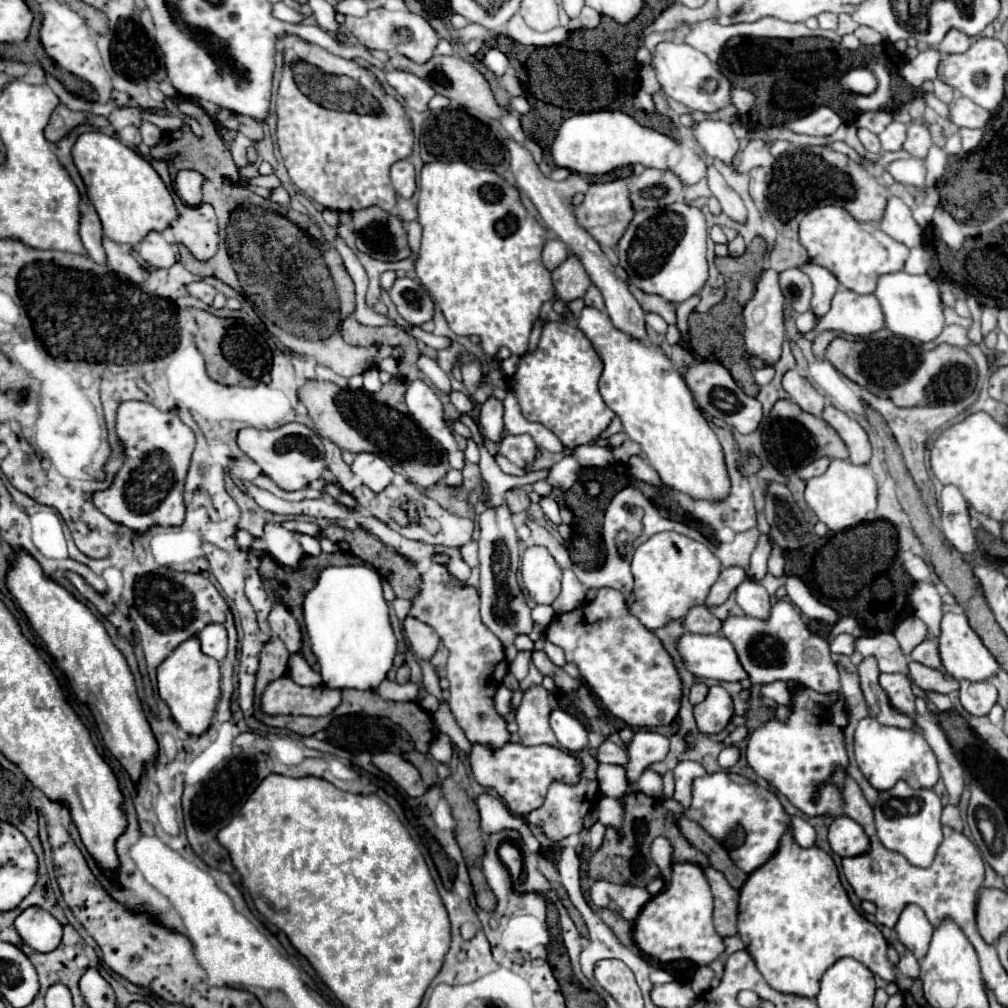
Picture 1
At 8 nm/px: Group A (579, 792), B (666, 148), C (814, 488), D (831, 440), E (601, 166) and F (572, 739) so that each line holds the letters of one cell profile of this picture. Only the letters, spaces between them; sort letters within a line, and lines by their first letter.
A
B E
C
D
F

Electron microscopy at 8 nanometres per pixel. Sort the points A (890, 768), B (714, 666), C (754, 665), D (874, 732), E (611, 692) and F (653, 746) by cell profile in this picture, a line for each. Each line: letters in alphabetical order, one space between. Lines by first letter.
A D
B
C
E
F

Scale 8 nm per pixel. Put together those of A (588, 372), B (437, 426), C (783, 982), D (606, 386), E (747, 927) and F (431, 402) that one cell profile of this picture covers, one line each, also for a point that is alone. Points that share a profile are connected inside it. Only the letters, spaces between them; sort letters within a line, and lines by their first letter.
A
B F
C E
D

